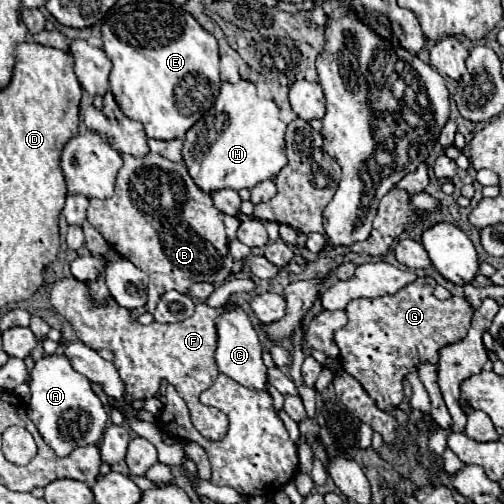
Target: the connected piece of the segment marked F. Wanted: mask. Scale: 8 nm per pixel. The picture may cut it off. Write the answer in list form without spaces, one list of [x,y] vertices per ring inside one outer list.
[[[61,279],[59,283],[53,285],[51,305],[61,317],[65,317],[65,321],[69,321],[79,341],[83,341],[91,349],[113,351],[115,355],[113,365],[117,367],[121,381],[125,383],[125,391],[129,391],[129,399],[133,401],[139,399],[139,393],[143,393],[145,397],[155,397],[161,381],[165,379],[185,399],[191,411],[191,421],[203,437],[213,441],[225,437],[229,419],[225,417],[223,411],[215,407],[205,407],[199,401],[199,395],[205,389],[209,389],[219,375],[219,369],[215,365],[215,349],[217,349],[215,319],[221,313],[225,313],[231,305],[209,307],[207,303],[199,303],[193,317],[181,323],[161,325],[153,321],[151,325],[141,325],[137,319],[131,317],[131,311],[117,305],[113,297],[109,297],[103,305],[93,303],[93,299],[89,297],[87,283],[81,283],[77,279]]]

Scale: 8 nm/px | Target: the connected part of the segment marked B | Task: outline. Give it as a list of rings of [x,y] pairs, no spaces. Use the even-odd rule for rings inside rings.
[[[121,153],[121,159],[123,159],[123,167],[117,173],[113,197],[103,199],[103,201],[91,199],[89,209],[87,209],[87,221],[105,237],[105,241],[113,247],[113,251],[117,251],[121,257],[129,259],[135,267],[139,267],[141,271],[145,271],[149,275],[147,305],[141,309],[135,309],[133,317],[139,317],[145,311],[153,313],[159,303],[159,297],[165,291],[175,289],[179,293],[187,293],[189,287],[197,281],[223,283],[231,273],[233,259],[229,255],[229,239],[231,239],[231,235],[237,235],[239,221],[235,217],[227,217],[213,205],[211,197],[193,183],[193,179],[189,177],[183,163],[173,163],[157,153],[149,153],[145,157]],[[163,197],[173,197],[177,207],[179,207],[179,197],[187,197],[181,203],[183,207],[179,209],[181,211],[179,221],[171,221],[169,217],[163,217]]]

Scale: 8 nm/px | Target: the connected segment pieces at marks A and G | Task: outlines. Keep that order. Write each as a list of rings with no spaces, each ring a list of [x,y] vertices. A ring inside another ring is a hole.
[[[45,355],[41,361],[37,361],[29,387],[31,401],[27,405],[27,415],[57,457],[69,455],[75,447],[95,445],[101,439],[109,419],[107,411],[99,397],[93,393],[91,381],[85,375],[77,373],[65,355]]]
[[[421,275],[413,283],[407,283],[405,287],[401,287],[401,291],[397,291],[397,295],[383,295],[377,299],[353,299],[345,307],[349,321],[343,329],[339,329],[335,333],[335,341],[341,349],[341,367],[363,385],[367,395],[377,403],[377,407],[381,411],[391,413],[395,407],[401,405],[401,401],[405,397],[403,381],[409,373],[417,371],[419,363],[429,361],[429,363],[437,365],[439,349],[449,343],[457,343],[467,335],[471,315],[473,315],[471,305],[463,297],[449,297],[445,301],[439,301],[433,295],[435,285],[437,283],[433,277]]]

